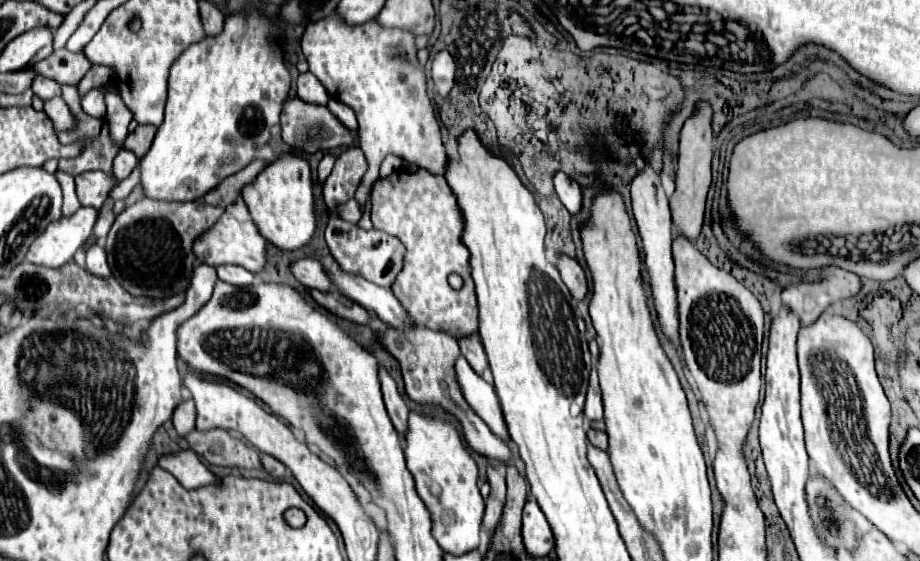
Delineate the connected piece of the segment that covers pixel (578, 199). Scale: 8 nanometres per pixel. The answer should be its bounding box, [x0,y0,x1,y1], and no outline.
[554,171,582,213]

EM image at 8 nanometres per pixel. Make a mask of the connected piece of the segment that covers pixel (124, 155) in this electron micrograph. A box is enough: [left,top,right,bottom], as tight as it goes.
[114,149,138,181]

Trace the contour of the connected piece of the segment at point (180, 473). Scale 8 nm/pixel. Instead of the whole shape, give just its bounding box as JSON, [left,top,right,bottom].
[158,449,218,489]

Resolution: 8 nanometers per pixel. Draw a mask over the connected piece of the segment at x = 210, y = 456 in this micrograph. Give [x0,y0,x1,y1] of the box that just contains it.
[186,429,262,469]

